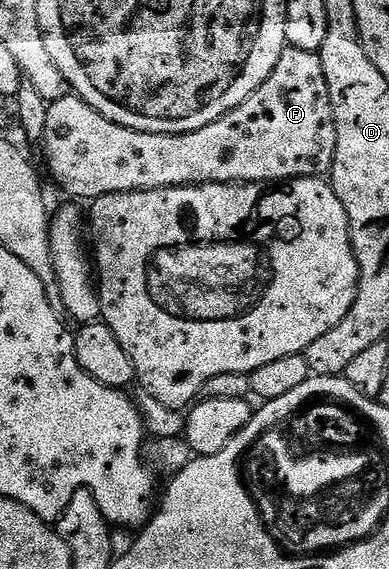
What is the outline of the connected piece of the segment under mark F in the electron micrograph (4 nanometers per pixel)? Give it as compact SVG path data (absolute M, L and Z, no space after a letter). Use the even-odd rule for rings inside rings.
M286 48L282 52L280 63L276 63L272 75L268 75L268 79L264 79L261 87L252 95L248 95L248 99L244 99L244 103L240 103L231 113L223 115L219 121L208 123L208 127L197 129L191 133L137 133L134 129L112 123L112 119L100 115L100 111L96 111L87 101L82 100L77 95L67 95L59 101L51 101L49 106L46 134L41 139L40 148L42 148L43 155L46 156L46 165L50 168L55 183L70 196L67 197L70 199L78 199L74 197L93 199L113 193L131 193L132 191L148 191L149 189L175 189L181 185L232 185L235 183L257 185L259 183L292 181L295 177L316 177L329 174L330 164L336 151L336 123L332 115L332 99L328 95L328 79L324 79L324 63L321 52L313 53L312 51Z

